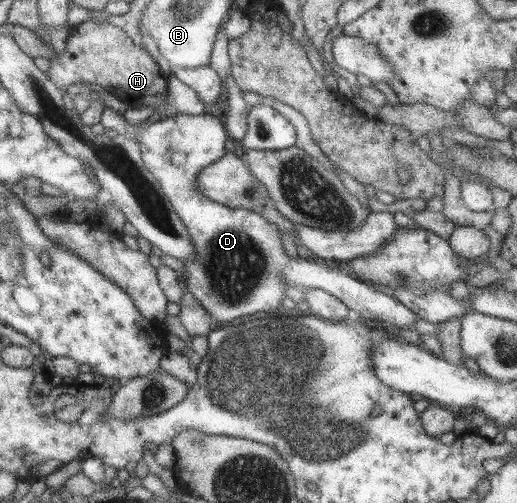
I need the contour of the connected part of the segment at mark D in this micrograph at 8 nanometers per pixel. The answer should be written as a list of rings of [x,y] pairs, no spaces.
[[[104,108],[100,122],[105,129],[114,129],[118,136],[135,139],[143,165],[159,182],[164,196],[171,204],[172,210],[186,226],[190,242],[192,242],[192,261],[183,263],[184,274],[180,280],[186,291],[214,318],[215,325],[224,324],[222,321],[243,319],[245,316],[268,315],[268,311],[276,311],[282,307],[286,285],[280,275],[284,266],[290,264],[290,258],[280,243],[280,233],[274,224],[267,222],[258,212],[246,209],[230,209],[209,201],[197,186],[198,173],[226,154],[226,128],[221,116],[212,114],[186,115],[174,113],[152,123],[130,124],[111,108]]]

